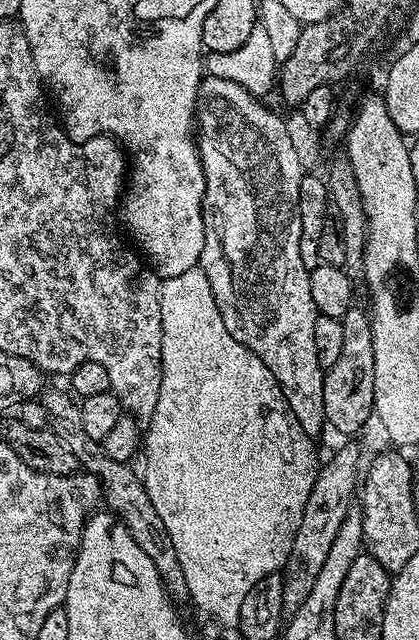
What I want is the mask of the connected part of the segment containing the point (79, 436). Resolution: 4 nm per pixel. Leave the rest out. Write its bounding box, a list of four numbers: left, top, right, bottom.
[41,388,188,603]

